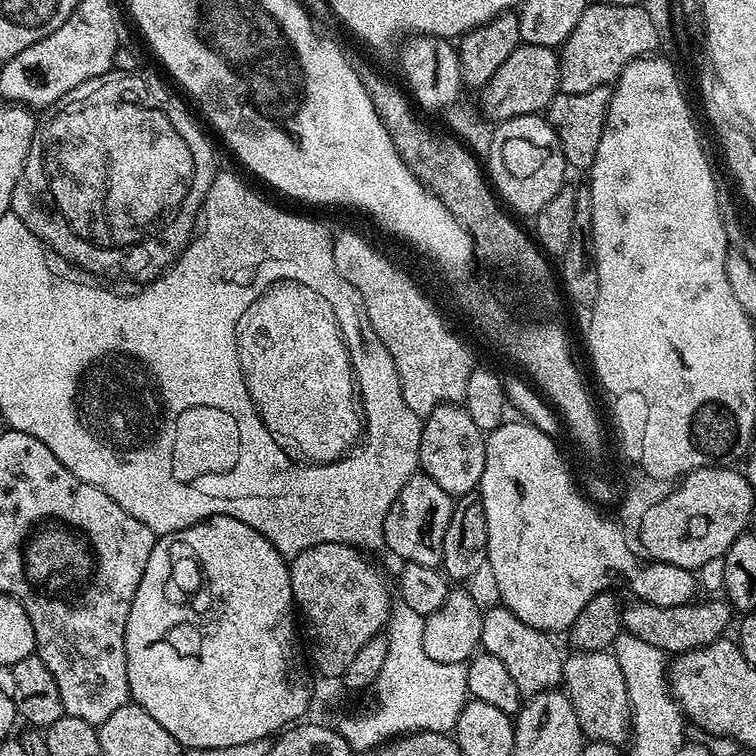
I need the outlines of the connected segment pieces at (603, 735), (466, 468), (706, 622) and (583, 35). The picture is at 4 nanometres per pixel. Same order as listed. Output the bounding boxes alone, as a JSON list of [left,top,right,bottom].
[[562,651,632,746],[419,404,486,498],[620,599,734,654],[559,3,657,94]]

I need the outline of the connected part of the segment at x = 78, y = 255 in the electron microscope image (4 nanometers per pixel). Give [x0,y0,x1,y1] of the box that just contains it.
[38,95,218,282]

